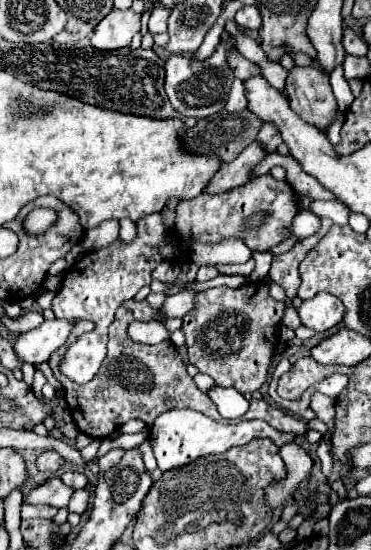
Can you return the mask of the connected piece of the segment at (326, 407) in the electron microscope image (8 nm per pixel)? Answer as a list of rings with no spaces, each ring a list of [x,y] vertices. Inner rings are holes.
[[[315,392],[311,396],[310,407],[313,408],[313,412],[317,414],[317,418],[319,420],[323,420],[325,424],[327,424],[327,434],[325,434],[325,442],[327,442],[327,446],[329,446],[329,454],[331,454],[331,458],[335,460],[335,456],[333,456],[333,444],[331,444],[331,438],[333,438],[333,422],[335,422],[335,410],[333,410],[333,404],[335,404],[335,400],[333,398],[329,398],[320,392]]]

